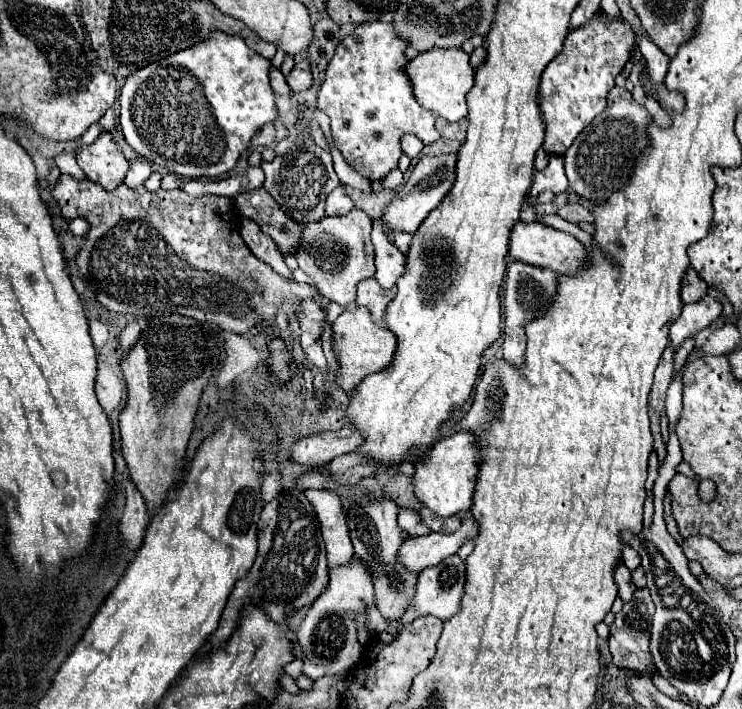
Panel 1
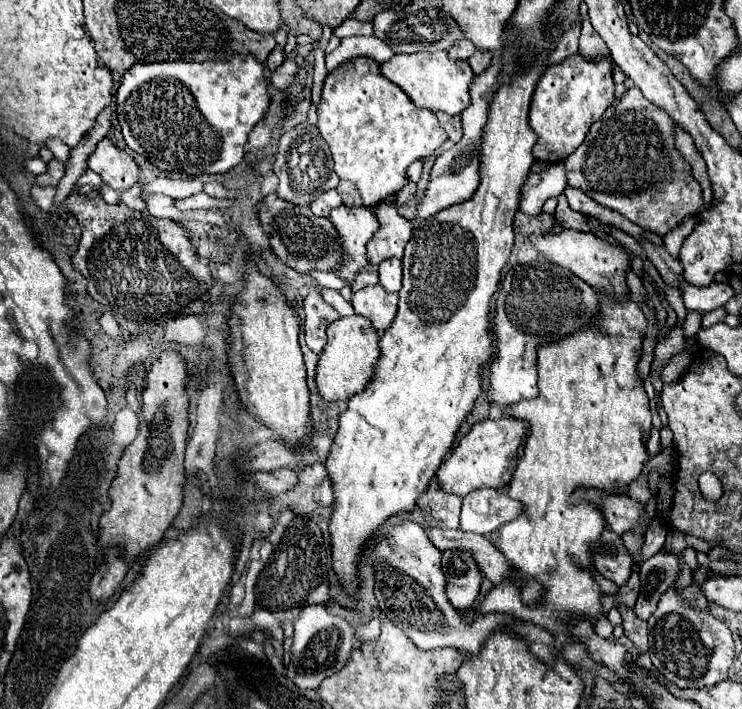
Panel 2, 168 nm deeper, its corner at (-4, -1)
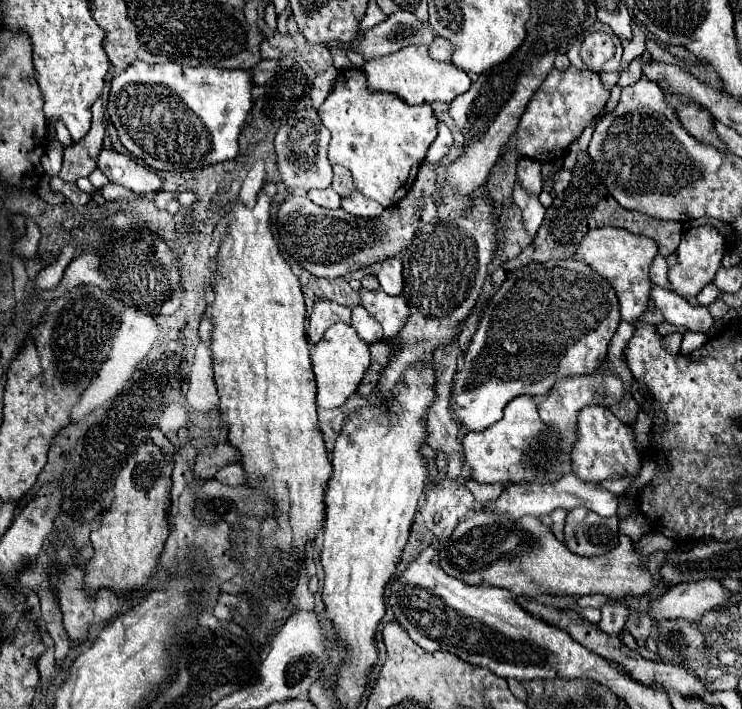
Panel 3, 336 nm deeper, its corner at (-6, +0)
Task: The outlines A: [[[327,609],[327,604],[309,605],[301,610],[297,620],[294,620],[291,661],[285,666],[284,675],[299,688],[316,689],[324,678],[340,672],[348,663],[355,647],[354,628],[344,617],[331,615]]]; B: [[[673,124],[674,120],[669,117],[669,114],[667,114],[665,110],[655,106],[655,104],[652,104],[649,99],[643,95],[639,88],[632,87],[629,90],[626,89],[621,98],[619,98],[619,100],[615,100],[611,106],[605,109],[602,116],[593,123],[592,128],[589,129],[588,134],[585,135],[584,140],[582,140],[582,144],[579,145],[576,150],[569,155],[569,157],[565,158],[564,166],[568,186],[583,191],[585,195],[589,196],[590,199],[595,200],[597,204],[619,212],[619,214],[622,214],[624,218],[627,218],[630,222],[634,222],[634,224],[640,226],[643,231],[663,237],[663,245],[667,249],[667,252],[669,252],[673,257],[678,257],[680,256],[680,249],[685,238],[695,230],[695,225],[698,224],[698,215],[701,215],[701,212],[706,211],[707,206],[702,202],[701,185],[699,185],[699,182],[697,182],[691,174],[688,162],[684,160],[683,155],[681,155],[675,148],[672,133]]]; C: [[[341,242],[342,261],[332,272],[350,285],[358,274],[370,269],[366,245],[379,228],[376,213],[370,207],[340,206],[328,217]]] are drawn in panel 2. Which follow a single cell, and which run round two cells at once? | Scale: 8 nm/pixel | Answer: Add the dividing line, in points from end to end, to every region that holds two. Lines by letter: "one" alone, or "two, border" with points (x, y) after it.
A: one
B: two, border (697, 217), (694, 215), (686, 216), (664, 237)
C: one

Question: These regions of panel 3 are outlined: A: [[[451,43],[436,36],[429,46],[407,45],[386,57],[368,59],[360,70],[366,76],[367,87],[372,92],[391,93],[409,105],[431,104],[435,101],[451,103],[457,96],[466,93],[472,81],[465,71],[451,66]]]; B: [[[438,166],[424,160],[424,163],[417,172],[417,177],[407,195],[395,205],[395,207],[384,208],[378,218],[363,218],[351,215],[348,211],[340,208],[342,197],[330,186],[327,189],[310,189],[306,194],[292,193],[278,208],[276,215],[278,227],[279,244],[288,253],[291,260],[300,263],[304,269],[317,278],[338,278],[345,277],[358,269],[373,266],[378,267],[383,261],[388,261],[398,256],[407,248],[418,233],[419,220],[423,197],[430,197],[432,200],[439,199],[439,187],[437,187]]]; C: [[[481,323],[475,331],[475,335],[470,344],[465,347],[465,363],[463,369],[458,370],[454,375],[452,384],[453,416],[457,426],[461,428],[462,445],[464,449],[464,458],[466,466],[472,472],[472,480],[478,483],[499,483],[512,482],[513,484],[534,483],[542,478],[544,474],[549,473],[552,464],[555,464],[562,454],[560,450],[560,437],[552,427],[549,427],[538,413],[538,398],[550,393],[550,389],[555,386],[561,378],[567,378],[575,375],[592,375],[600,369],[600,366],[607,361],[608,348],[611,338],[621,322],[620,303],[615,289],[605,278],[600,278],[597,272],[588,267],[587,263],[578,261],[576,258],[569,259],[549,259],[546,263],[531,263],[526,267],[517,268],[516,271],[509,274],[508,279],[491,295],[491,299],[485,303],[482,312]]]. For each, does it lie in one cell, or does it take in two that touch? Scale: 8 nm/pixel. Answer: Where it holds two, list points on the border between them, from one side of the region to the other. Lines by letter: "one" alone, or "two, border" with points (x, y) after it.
A: two, border (428, 46), (427, 53), (431, 58), (449, 62)
B: two, border (306, 194), (308, 198), (319, 206), (339, 208)
C: two, border (537, 398), (530, 394), (519, 395), (504, 407), (502, 416), (486, 429), (463, 434)

